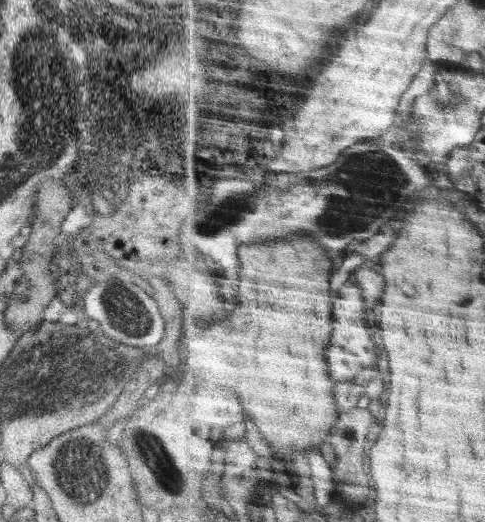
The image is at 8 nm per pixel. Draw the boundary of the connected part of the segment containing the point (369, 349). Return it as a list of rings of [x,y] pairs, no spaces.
[[[349,281],[333,297],[332,314],[335,319],[333,324],[335,339],[331,338],[329,364],[331,377],[337,384],[351,382],[355,377],[359,377],[361,371],[377,367],[376,361],[379,359],[379,351],[373,341],[377,335],[373,335],[373,331],[371,331],[373,325],[369,321],[365,321],[365,311],[367,311],[367,305],[363,299],[363,289],[355,281]]]

